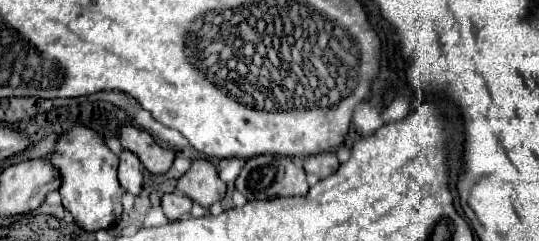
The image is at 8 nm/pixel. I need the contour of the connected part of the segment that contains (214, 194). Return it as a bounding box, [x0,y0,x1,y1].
[177,160,225,208]

